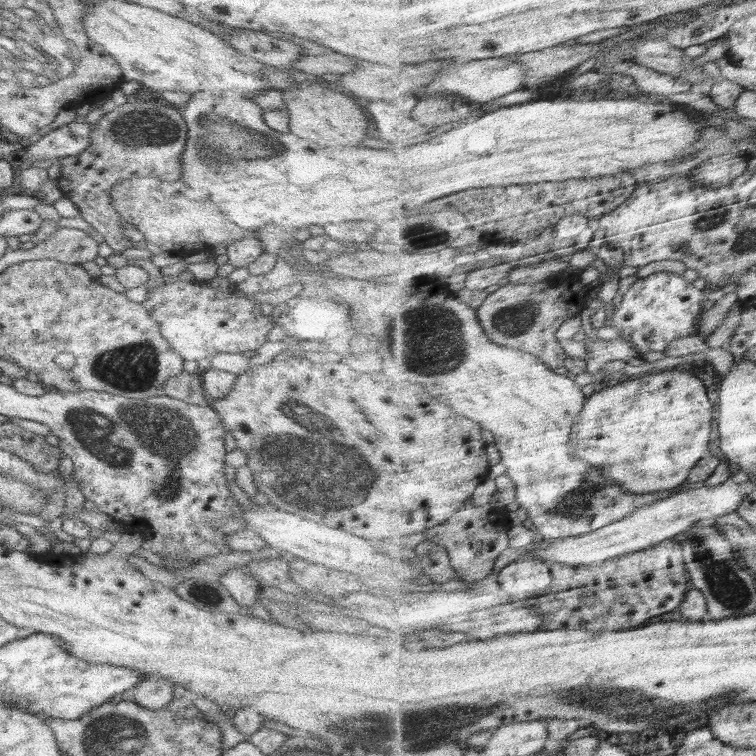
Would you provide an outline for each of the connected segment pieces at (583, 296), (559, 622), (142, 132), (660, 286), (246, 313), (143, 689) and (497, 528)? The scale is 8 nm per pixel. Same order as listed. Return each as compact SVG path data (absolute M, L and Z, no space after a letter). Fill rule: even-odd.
M563 272L558 278L550 278L542 283L511 284L511 286L505 283L494 292L498 294L496 310L494 310L494 294L491 294L477 309L478 318L496 344L525 349L526 352L539 356L552 370L556 370L565 366L570 357L566 349L558 344L556 332L560 330L562 322L580 315L591 294L592 285L584 285L580 279L580 274L568 277L568 272Z
M668 539L666 544L648 548L644 552L628 554L626 558L636 558L640 572L640 580L612 580L600 586L584 586L584 568L582 568L582 588L564 588L561 592L551 592L549 596L522 600L520 606L541 608L545 614L544 629L558 630L570 627L584 628L593 632L612 632L636 629L650 618L674 612L682 606L687 594L692 589L690 570L682 542ZM650 574L650 576L648 576ZM588 604L588 606L586 606Z
M137 100L134 103L124 103L120 106L111 105L104 117L91 125L90 146L78 156L65 156L60 163L61 172L58 177L58 188L77 205L80 217L92 228L100 232L106 244L117 254L127 248L136 246L123 235L127 222L118 215L112 206L110 189L121 180L133 179L141 176L155 176L162 180L180 180L182 178L181 156L183 155L187 139L187 124L180 114L180 109L174 106L160 105L156 100Z
M669 272L658 273L638 280L623 295L620 307L616 309L611 321L612 327L621 329L619 337L628 339L638 345L642 354L648 352L664 352L671 350L670 344L676 338L689 338L699 330L702 314L702 302L713 300L717 302L731 292L739 292L738 281L725 287L712 290L698 290L692 284L686 288L686 280L682 275Z
M174 280L152 287L143 302L148 314L160 325L161 335L185 360L209 360L215 354L244 353L257 350L267 341L270 329L276 324L260 310L260 302L242 292L225 293L204 285L204 282Z
M142 679L134 688L136 705L147 709L167 708L173 700L173 684L168 679Z
M469 503L462 510L458 510L452 518L446 520L446 524L434 523L422 536L427 536L434 542L430 545L440 544L448 551L450 566L454 568L457 576L465 582L484 580L494 572L494 566L504 550L508 550L510 544L510 528L508 512L503 508L496 508L490 512L490 506L475 506Z

